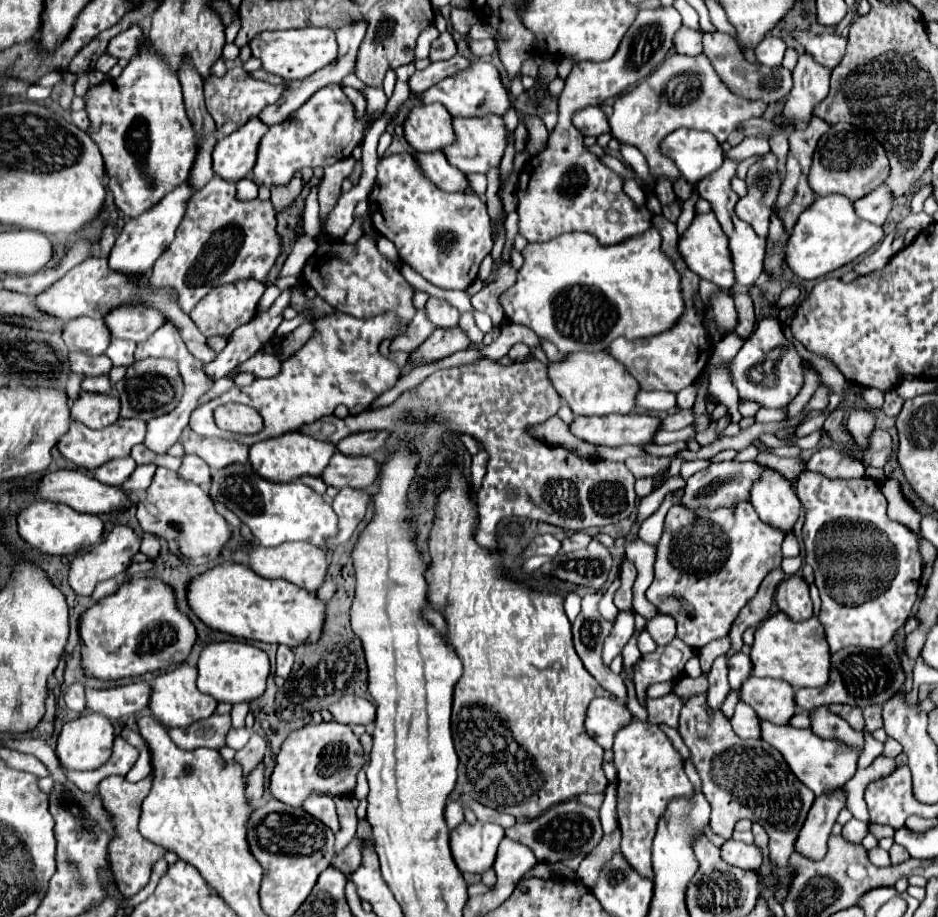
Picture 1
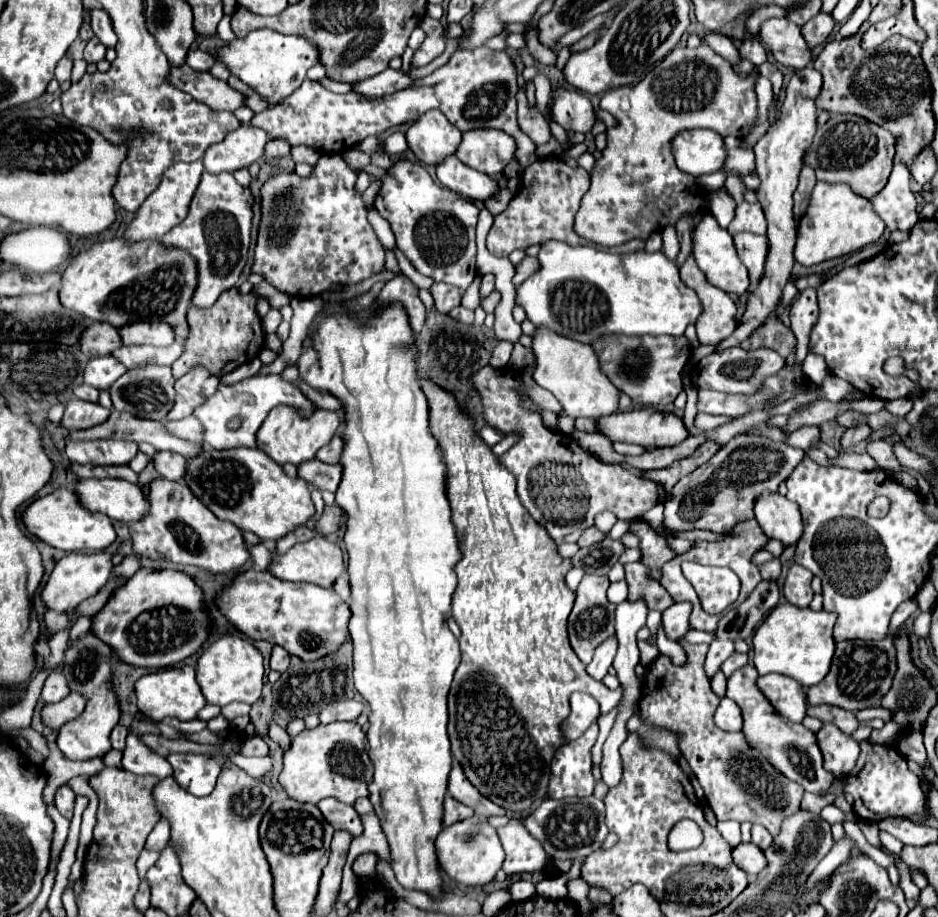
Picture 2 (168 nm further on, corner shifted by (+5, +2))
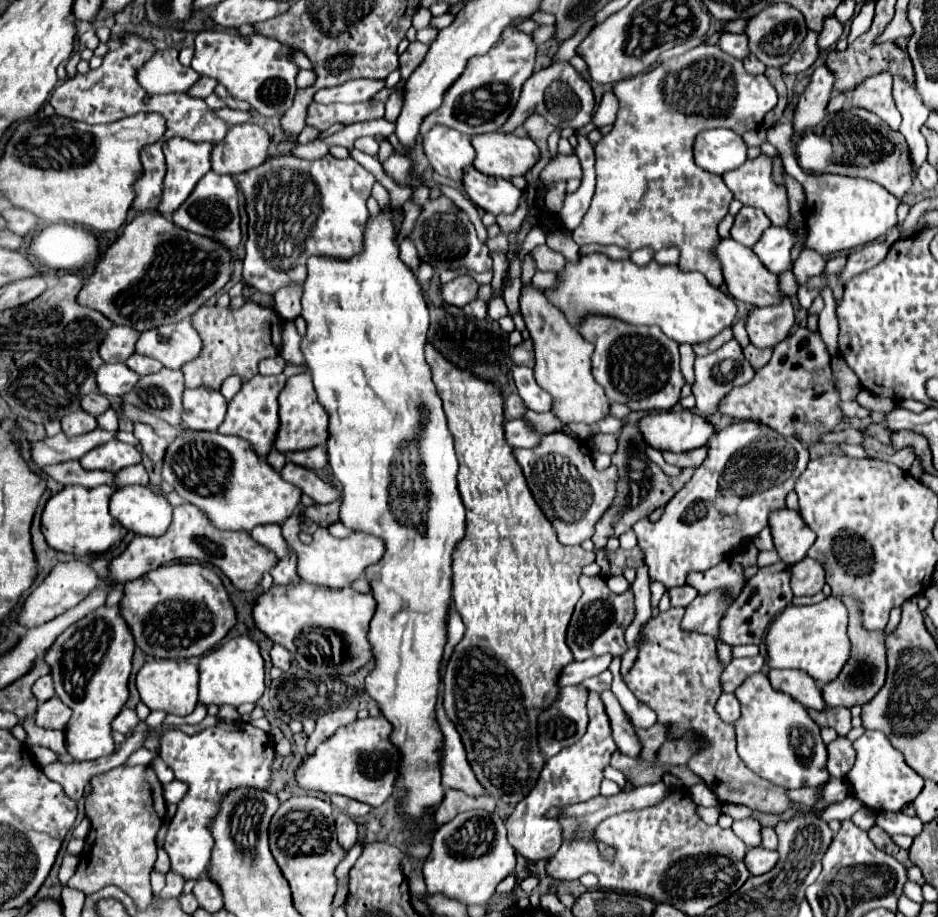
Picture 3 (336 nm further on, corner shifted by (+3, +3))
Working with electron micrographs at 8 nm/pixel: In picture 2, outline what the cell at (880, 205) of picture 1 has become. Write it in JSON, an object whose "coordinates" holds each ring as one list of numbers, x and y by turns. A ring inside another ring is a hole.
{"coordinates":[[896,163,882,193,876,193,870,203,882,217,890,231,908,231,918,221,916,199,908,187,910,171,906,165]]}

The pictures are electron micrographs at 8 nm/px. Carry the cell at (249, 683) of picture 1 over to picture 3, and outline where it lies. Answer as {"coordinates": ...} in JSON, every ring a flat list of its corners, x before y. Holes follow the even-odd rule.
{"coordinates":[[238,636,202,656,200,664,200,702,202,704,234,704,258,702,264,694,264,660,258,644,248,636]]}

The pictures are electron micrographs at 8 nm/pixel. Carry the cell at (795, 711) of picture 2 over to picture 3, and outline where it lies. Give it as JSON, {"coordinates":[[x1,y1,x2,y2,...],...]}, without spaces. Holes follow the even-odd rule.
{"coordinates":[[772,670,768,674,772,688,790,694,794,700,798,700,804,708,826,708,822,698,822,688,818,686,812,676,808,676,802,670]]}

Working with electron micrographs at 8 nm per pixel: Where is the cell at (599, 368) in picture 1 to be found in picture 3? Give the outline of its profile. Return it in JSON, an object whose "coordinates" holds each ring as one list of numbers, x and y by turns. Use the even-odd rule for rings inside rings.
{"coordinates":[[534,284,520,288,520,312,536,350,534,376,538,386,552,396,552,414,556,414,562,424,594,424,604,418,608,414,608,398,590,374,590,356,594,352,592,344,588,344,576,328,564,320,564,314,556,310,556,306,544,296,544,290]]}

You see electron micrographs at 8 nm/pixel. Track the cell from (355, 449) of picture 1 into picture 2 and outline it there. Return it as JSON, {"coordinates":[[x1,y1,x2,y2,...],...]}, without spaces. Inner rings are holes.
{"coordinates":[[334,435,334,439,324,445,318,453,316,453,316,459,320,461,326,461,326,463,338,463,340,461,340,455,342,455,342,435]]}

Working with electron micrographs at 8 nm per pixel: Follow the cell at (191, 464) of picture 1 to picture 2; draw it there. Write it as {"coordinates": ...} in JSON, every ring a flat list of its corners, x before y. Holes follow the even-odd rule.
{"coordinates":[[158,451,154,455,156,471,170,481,180,481,186,475,186,457,174,451]]}

